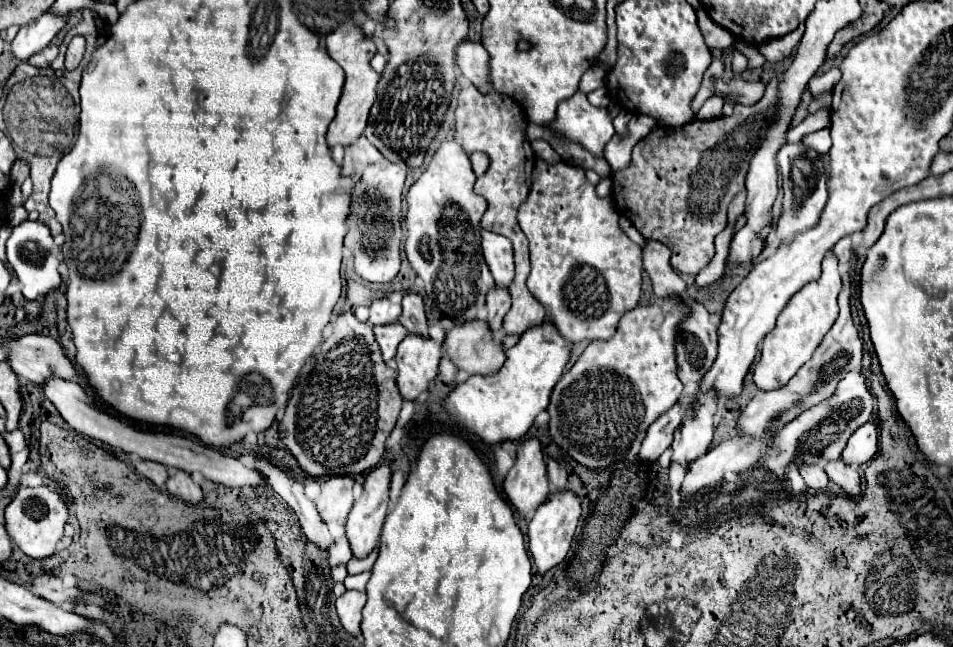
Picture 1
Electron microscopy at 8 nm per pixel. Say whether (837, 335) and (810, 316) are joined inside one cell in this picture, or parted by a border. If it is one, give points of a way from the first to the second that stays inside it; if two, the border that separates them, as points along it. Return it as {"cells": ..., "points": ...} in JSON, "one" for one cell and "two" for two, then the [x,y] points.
{"cells":"two","points":[[807,362],[812,359],[815,349],[821,344],[823,337],[825,337],[827,331],[831,329],[837,320],[839,314],[838,296],[841,290]]}

